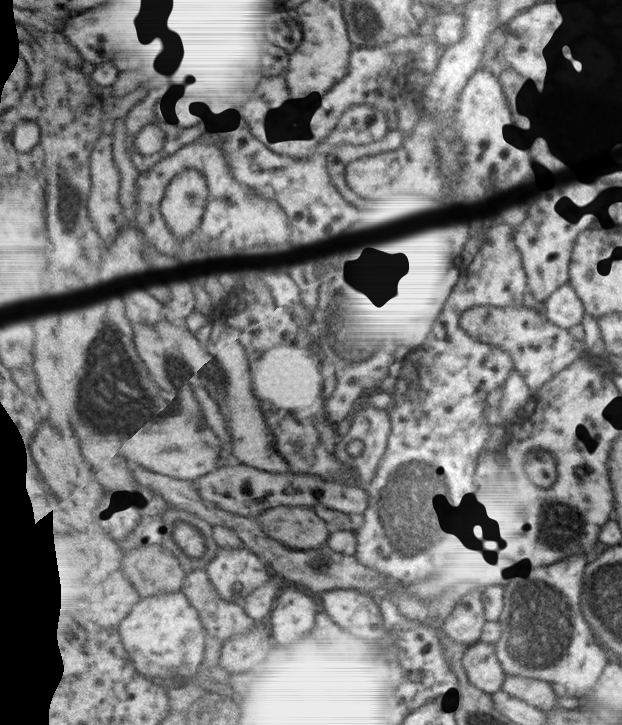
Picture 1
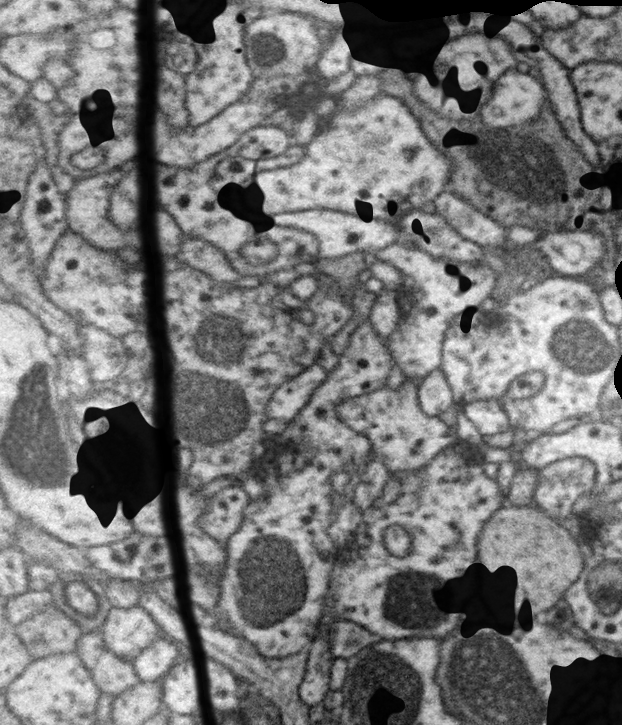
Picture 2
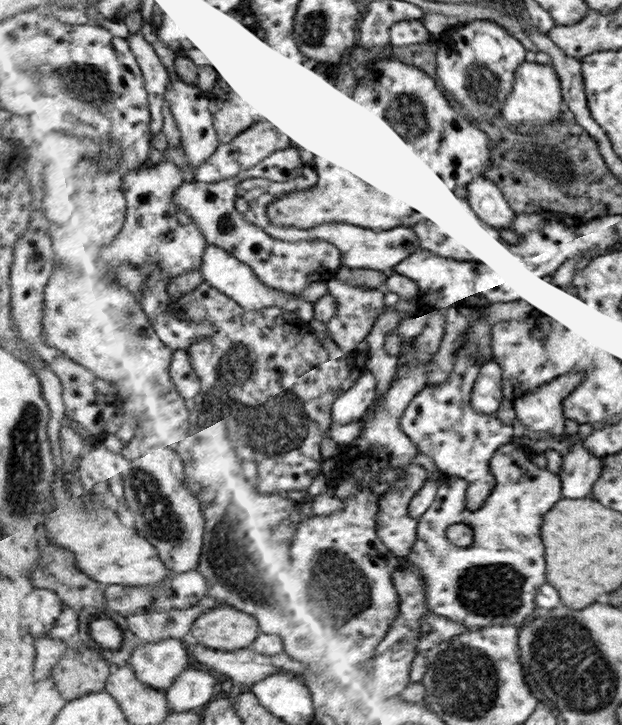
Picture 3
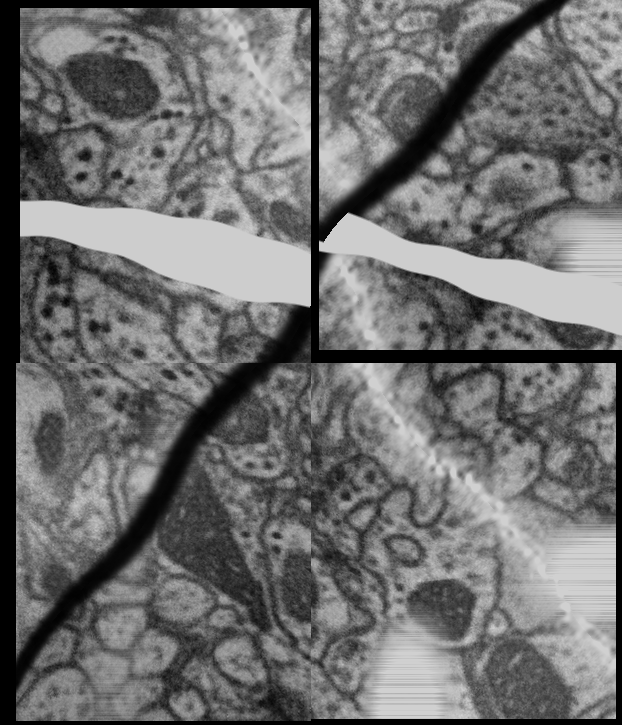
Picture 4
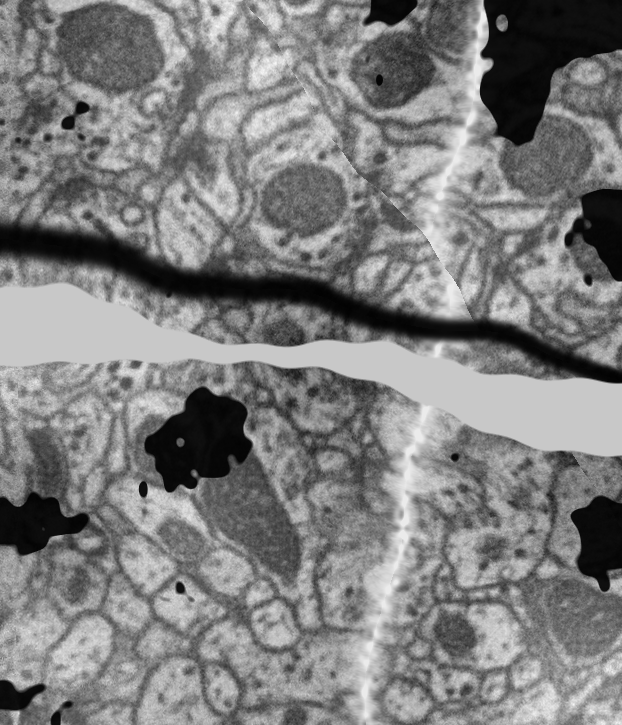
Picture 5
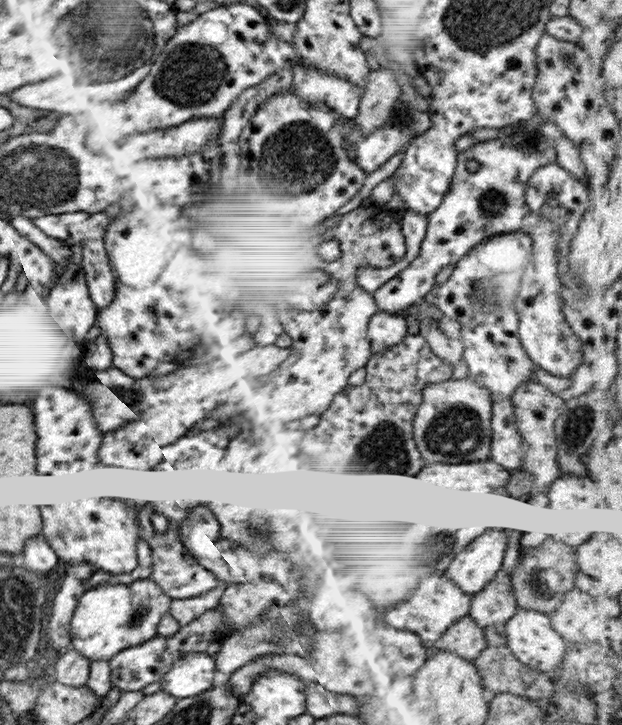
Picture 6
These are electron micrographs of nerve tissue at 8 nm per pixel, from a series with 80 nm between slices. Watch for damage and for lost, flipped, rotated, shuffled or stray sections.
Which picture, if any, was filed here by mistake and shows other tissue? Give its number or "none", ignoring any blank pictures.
none

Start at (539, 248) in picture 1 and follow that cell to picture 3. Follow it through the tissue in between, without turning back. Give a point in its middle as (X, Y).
(451, 290)

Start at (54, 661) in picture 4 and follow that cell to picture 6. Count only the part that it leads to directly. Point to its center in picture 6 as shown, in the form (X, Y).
(541, 577)

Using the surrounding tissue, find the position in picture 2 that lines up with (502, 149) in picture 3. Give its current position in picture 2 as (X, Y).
(481, 163)

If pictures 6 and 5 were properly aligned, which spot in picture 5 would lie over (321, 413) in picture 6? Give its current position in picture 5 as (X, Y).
(295, 433)

